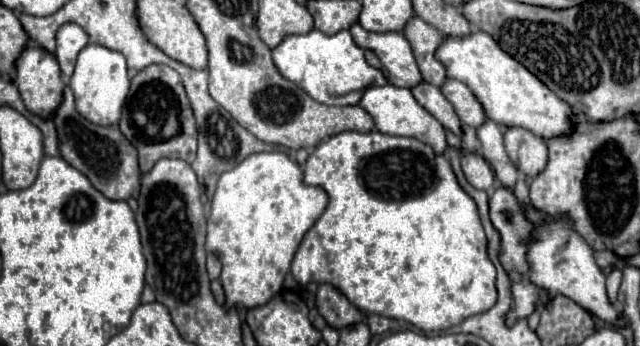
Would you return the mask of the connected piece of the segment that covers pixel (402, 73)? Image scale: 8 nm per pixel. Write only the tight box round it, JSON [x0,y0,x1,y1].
[349,24,423,90]

